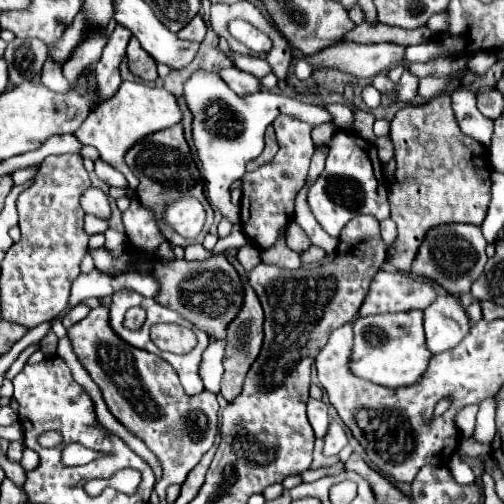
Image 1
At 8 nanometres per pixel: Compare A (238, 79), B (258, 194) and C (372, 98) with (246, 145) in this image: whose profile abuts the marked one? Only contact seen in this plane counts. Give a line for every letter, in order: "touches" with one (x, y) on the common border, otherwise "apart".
A: touches (234, 91)
B: touches (293, 115)
C: apart

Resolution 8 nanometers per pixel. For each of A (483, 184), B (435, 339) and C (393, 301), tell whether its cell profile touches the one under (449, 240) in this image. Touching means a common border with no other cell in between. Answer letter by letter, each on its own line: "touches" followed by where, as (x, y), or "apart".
A: touches (432, 227)
B: touches (450, 292)
C: touches (426, 277)

